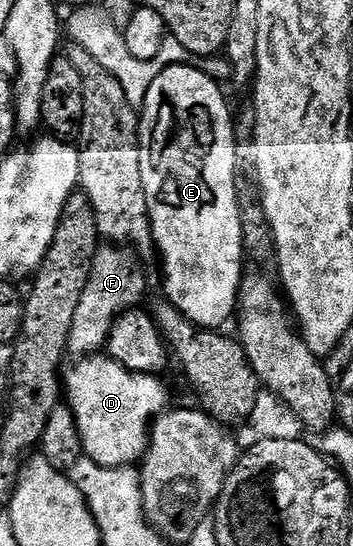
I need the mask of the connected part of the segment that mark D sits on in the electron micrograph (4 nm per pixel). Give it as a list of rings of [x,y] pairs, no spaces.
[[[84,356],[62,378],[66,405],[76,417],[80,449],[99,466],[130,466],[148,451],[150,423],[169,409],[168,390],[155,374],[127,370],[107,356]]]

